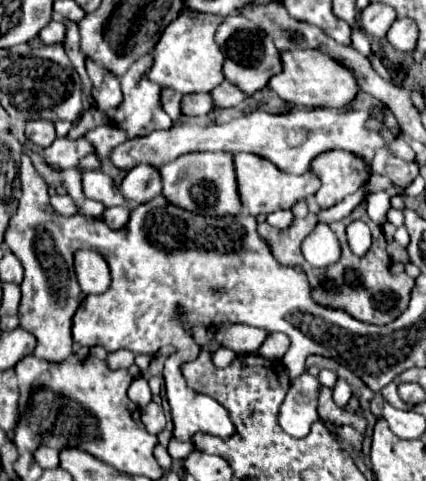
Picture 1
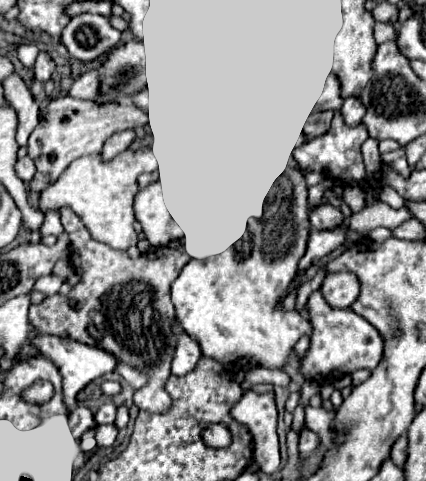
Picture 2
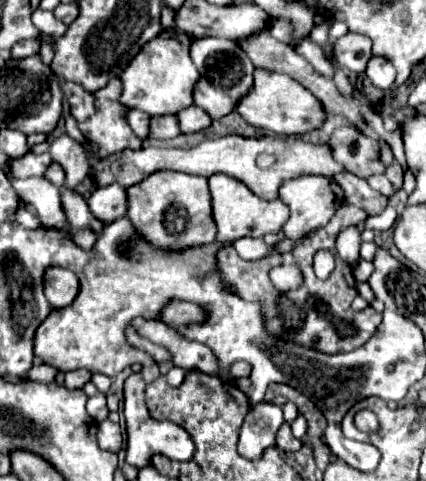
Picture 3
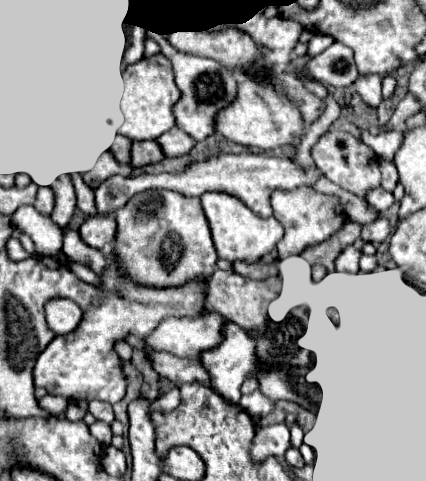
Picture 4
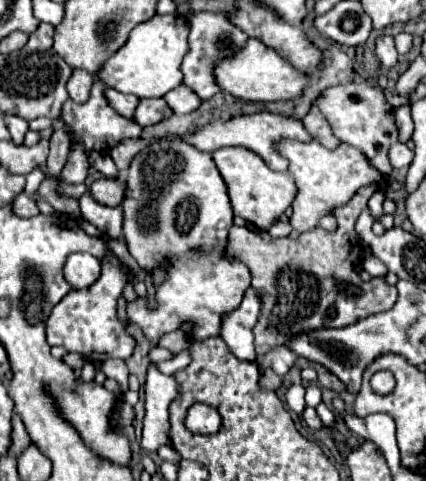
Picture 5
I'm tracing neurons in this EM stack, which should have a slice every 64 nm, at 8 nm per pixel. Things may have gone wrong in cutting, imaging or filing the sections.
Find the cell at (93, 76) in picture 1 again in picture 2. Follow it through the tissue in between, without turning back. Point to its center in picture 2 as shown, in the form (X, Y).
(351, 110)

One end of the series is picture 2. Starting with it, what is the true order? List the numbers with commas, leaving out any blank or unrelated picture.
2, 5, 4, 3, 1

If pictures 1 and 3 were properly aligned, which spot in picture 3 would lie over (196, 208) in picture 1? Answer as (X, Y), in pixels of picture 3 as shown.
(165, 227)

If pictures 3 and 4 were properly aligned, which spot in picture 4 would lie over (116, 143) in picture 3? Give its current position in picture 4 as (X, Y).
(106, 168)

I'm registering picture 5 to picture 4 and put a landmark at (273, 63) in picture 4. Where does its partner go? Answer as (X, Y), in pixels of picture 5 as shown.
(287, 18)

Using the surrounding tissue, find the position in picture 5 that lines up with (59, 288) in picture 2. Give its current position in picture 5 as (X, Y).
(366, 276)

